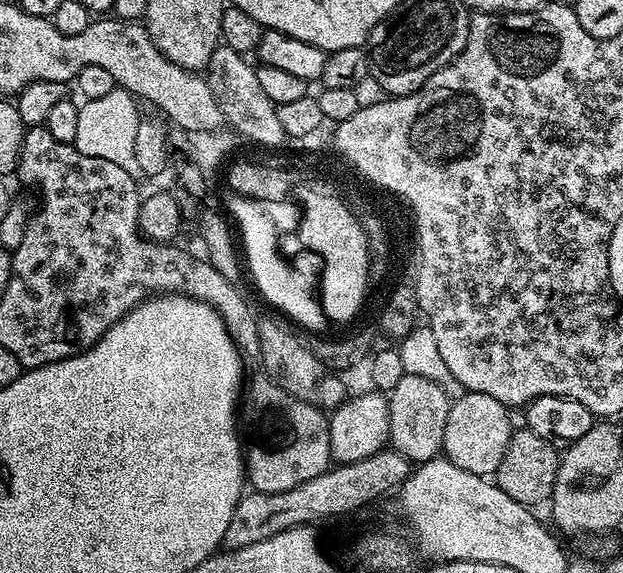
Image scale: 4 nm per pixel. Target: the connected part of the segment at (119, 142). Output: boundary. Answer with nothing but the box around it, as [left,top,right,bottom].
[76,88,142,175]

